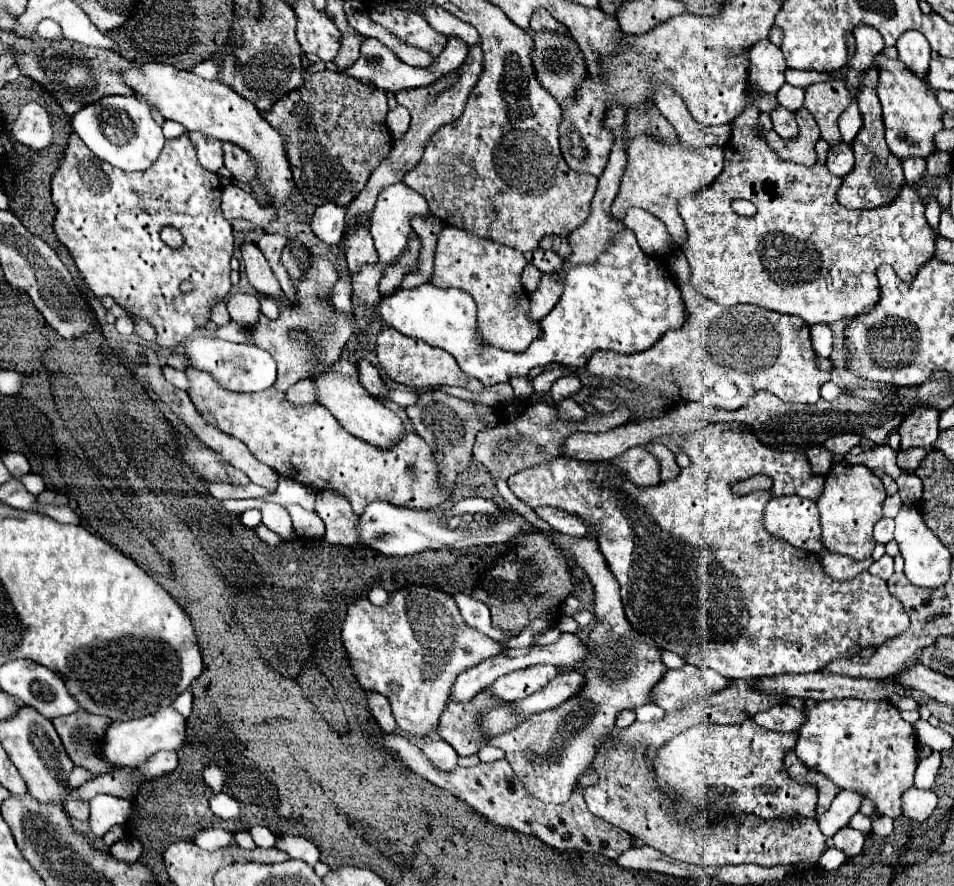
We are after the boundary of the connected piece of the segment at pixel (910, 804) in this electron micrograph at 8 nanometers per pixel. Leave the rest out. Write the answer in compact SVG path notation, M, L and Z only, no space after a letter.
M909 788L903 796L903 814L915 822L923 822L937 806L937 794L933 790Z

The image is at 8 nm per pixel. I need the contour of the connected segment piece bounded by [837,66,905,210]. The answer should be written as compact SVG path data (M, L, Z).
M869 66L869 72L865 72L861 80L861 92L859 92L859 108L861 108L865 124L851 144L855 152L855 168L843 178L843 184L837 192L837 202L849 210L877 208L877 206L893 202L893 198L897 196L905 180L899 158L893 156L885 144L885 124L881 116L881 104L877 98L877 82L879 82L879 72L875 66Z

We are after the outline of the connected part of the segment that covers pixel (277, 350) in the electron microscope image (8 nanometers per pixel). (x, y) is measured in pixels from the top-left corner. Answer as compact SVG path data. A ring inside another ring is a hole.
M291 242L285 244L281 252L281 262L289 270L289 276L297 288L297 298L301 304L299 308L297 306L281 308L279 320L269 320L261 314L257 328L249 330L255 344L267 350L277 362L275 388L283 392L303 378L315 378L317 374L323 374L341 356L349 338L359 336L363 332L353 314L343 314L335 310L335 306L331 304L333 286L337 282L337 270L333 262L327 256L317 256L313 252L307 258L309 258L309 266L301 268L297 262L297 256L293 254L293 244ZM291 332L309 332L309 334L307 334L307 340L295 340L291 338Z

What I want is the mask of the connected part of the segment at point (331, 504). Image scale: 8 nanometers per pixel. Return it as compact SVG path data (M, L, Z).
M321 490L317 494L315 512L325 522L325 540L339 546L357 546L357 514L345 496L333 490Z

